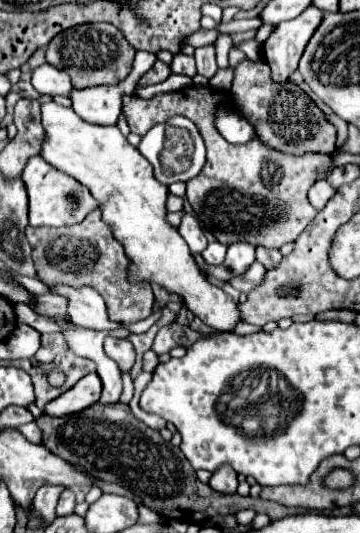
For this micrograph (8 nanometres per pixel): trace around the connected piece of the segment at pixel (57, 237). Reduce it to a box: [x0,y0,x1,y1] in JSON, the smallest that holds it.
[25,209,153,325]

